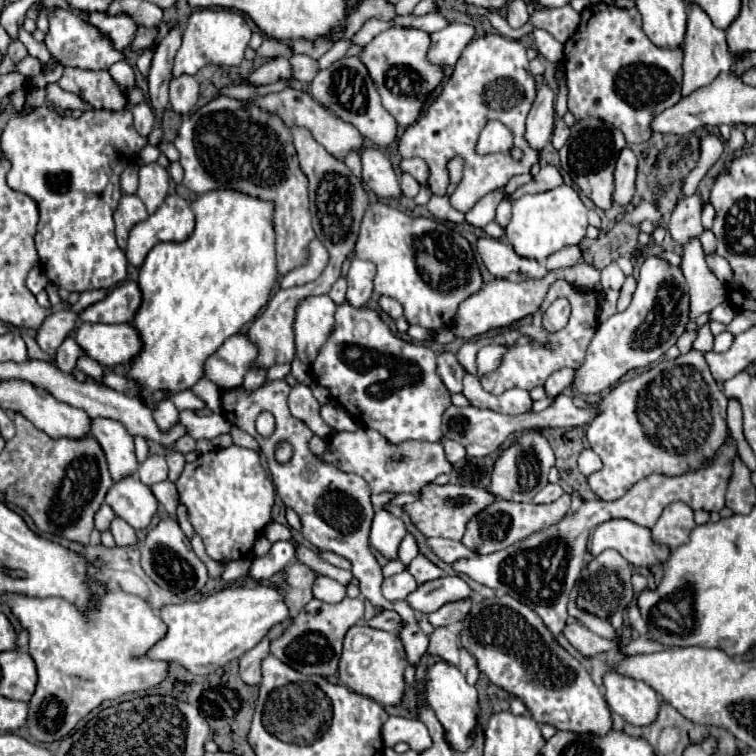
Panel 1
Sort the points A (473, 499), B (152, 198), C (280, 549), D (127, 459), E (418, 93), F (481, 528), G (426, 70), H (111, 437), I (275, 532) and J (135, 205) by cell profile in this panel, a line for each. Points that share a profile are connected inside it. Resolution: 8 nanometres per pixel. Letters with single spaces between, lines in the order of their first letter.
A
B
C
D H
E G
F
I
J

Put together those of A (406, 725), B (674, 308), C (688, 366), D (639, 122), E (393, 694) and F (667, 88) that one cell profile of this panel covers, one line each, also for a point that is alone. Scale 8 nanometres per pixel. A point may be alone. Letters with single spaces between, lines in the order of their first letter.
A
B
C
D F
E

